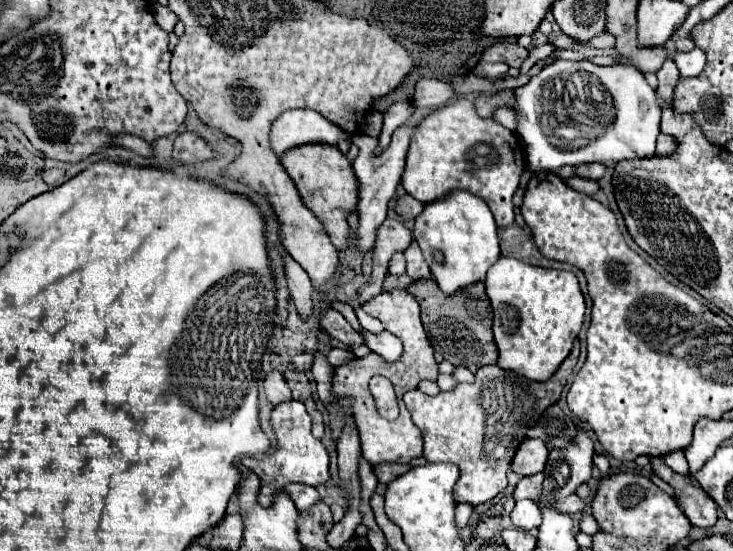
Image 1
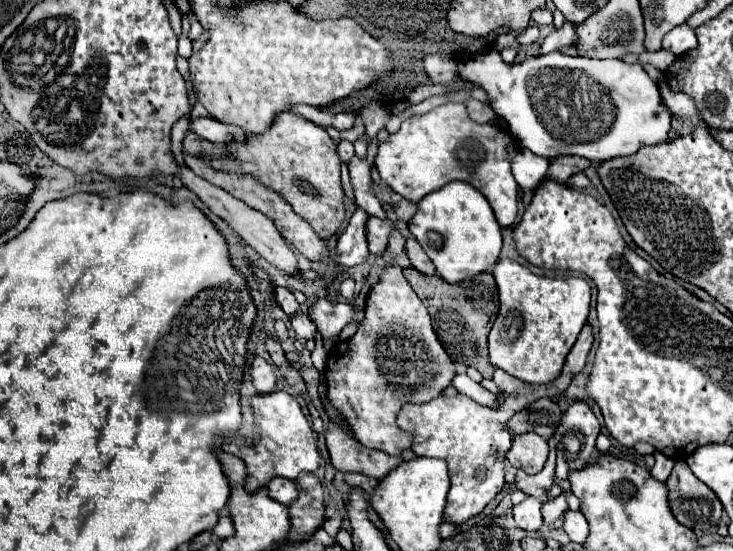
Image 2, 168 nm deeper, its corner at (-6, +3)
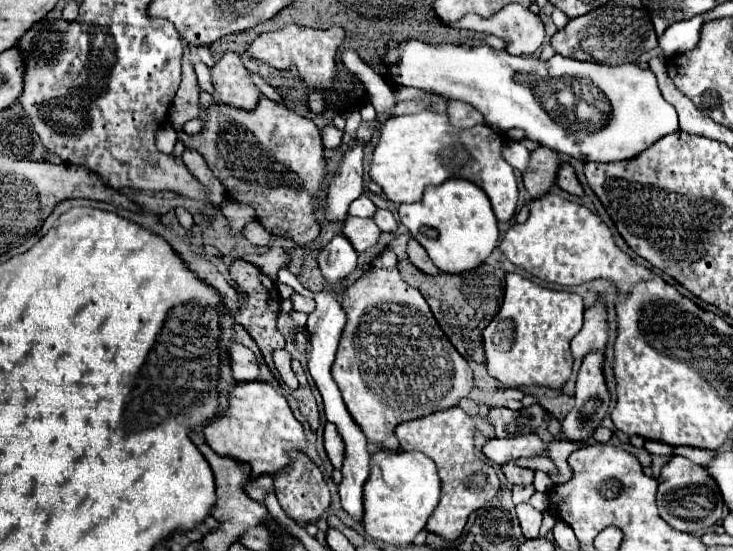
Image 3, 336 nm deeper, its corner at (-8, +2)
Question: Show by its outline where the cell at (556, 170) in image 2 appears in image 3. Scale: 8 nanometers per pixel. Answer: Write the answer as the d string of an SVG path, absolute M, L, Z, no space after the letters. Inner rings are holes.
M539 146L531 152L529 166L523 172L523 184L533 198L539 198L549 192L549 188L555 184L559 164L559 156L545 146Z

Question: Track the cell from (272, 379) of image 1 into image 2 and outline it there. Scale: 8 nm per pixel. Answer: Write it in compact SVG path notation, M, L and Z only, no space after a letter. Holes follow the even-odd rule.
M255 357L251 377L253 377L253 385L255 385L255 389L259 393L271 393L271 391L275 391L277 377L273 375L273 369L271 369L271 365L265 359Z

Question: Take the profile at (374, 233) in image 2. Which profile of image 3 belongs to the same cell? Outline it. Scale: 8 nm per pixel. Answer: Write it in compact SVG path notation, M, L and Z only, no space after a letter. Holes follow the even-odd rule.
M347 216L347 220L343 222L343 228L341 228L341 234L351 242L351 246L355 246L357 252L363 252L379 240L381 230L377 228L377 224L371 218Z

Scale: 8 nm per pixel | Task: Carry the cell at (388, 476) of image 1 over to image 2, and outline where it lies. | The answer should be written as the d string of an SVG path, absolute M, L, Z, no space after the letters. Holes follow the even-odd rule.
M331 423L327 429L327 449L331 455L331 463L339 471L351 471L351 473L363 473L375 479L383 479L393 469L397 469L403 459L391 457L383 451L367 449L353 437L345 435L337 425Z

